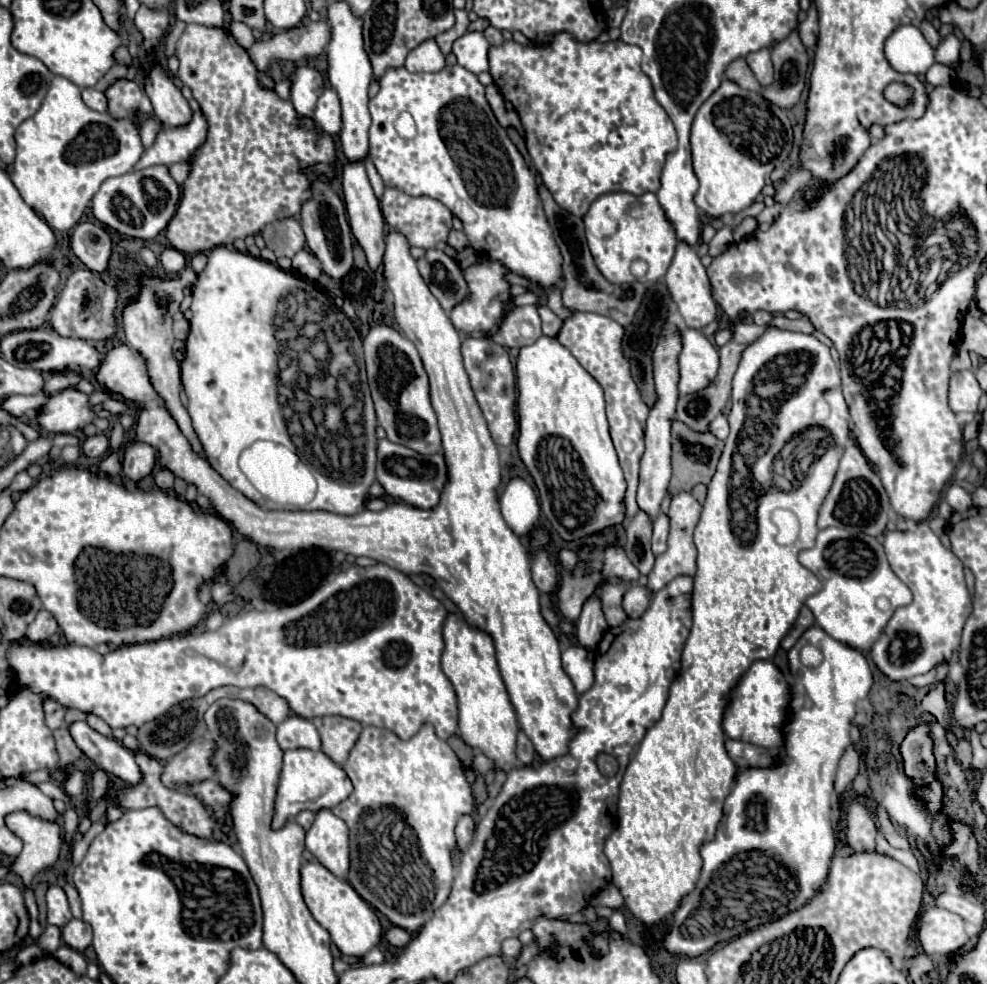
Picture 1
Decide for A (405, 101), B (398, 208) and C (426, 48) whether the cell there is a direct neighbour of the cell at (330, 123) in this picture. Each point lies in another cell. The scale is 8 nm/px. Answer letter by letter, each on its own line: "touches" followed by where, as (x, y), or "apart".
A: apart
B: apart
C: apart

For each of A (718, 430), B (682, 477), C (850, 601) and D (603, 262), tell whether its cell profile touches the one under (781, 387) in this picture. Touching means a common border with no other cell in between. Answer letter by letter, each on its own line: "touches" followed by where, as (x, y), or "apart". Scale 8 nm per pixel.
A: touches (728, 426)
B: touches (717, 463)
C: touches (808, 568)
D: apart

